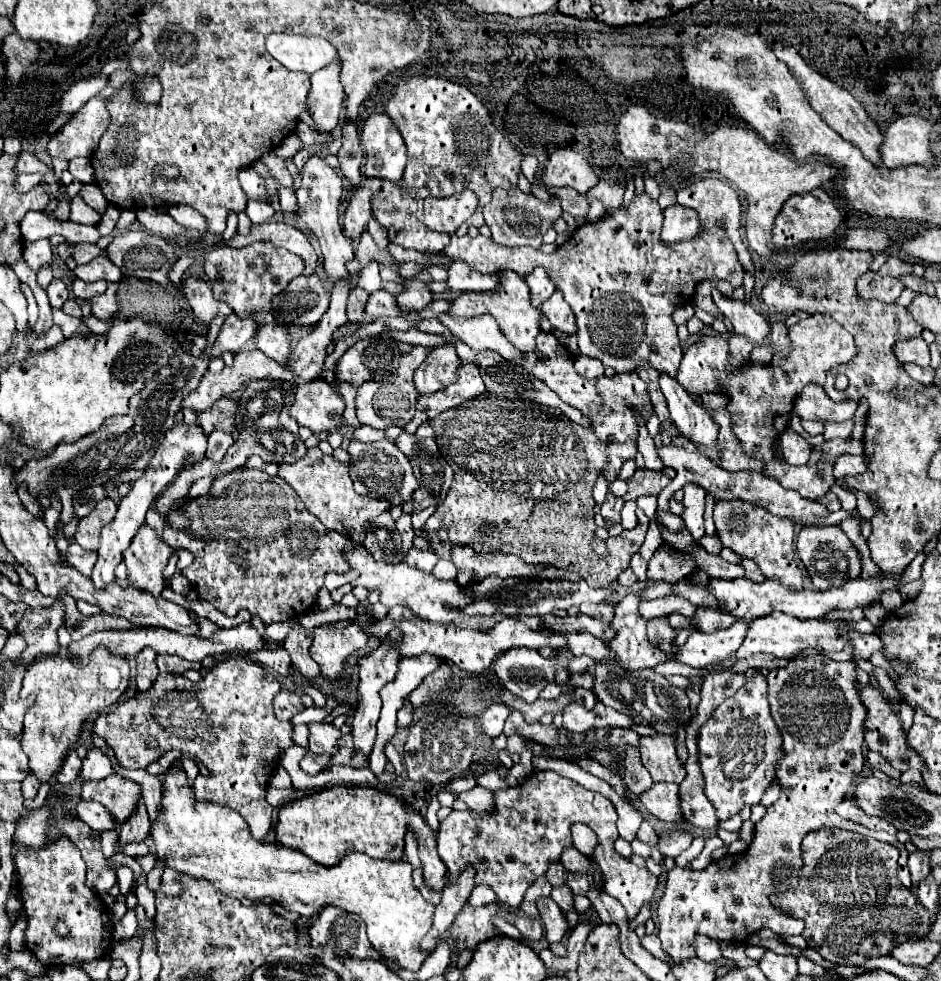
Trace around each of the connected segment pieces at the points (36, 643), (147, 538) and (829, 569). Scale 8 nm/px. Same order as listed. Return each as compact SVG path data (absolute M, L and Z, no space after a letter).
M61 596L49 608L27 608L25 616L17 624L17 632L27 642L21 664L29 666L39 656L57 656L61 652L57 642L57 628L63 626L65 604Z
M147 524L133 538L127 552L123 552L123 562L127 564L127 580L135 590L143 590L147 594L159 596L165 588L163 568L167 566L173 548L157 538L155 530Z
M803 526L801 534L797 538L797 552L817 590L841 588L847 580L853 580L853 576L861 574L859 550L851 544L847 534L839 526L827 526L827 528Z

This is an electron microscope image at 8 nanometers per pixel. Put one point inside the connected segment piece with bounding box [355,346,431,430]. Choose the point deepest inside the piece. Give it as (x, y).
(391, 400)

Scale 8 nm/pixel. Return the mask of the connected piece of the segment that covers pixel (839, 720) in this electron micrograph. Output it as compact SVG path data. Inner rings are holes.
M807 658L789 660L785 668L777 672L771 670L767 674L769 682L769 704L771 716L783 736L783 754L781 760L775 764L777 782L781 784L779 800L767 808L767 814L761 822L755 824L755 838L751 846L735 856L725 856L721 860L713 860L703 870L691 868L671 868L667 872L667 888L663 898L657 904L657 918L659 918L659 938L663 950L675 960L685 962L695 956L695 936L705 934L709 938L719 940L737 940L745 942L749 936L757 934L761 928L771 928L775 934L789 936L801 934L801 920L793 916L785 916L779 912L769 896L773 892L787 892L797 888L799 884L799 870L803 866L801 858L801 840L807 832L817 830L821 826L835 826L841 830L855 830L853 822L847 822L835 814L835 806L845 798L849 788L855 788L859 776L863 772L863 734L865 734L865 718L867 708L863 708L857 692L855 680L855 662L837 662L835 674L825 674L825 662L821 658L815 660L815 672L807 672Z

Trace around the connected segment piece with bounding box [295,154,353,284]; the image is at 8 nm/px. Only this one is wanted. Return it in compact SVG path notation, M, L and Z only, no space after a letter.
M311 156L309 162L305 164L303 172L303 182L301 186L295 190L297 194L297 206L299 206L299 212L297 216L307 224L307 228L317 236L319 244L321 244L321 252L323 252L323 268L325 268L325 274L329 278L329 282L339 282L339 280L347 280L347 270L345 270L345 264L351 260L353 256L353 244L351 240L345 236L343 232L343 226L339 224L339 204L341 204L341 178L339 174L329 168L325 164L325 160L321 156Z

